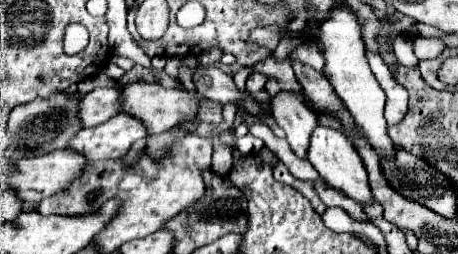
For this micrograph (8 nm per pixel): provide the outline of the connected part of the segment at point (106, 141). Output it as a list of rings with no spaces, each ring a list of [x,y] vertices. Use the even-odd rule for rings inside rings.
[[[117,114],[111,120],[95,126],[95,128],[83,128],[79,132],[69,148],[75,148],[77,152],[85,154],[89,162],[93,160],[109,160],[109,158],[123,158],[131,144],[145,138],[147,128],[141,124],[141,120],[135,120],[135,116]]]

